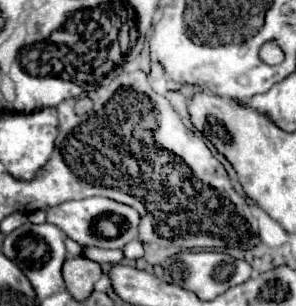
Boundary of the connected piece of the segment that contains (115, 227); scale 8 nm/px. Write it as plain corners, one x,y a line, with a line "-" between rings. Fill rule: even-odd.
94,196
94,198
84,198
84,200
72,200
72,202
50,208
46,222
58,226
68,238
78,242
82,248
84,246
124,248
130,240
138,236
140,216
138,212
134,212
134,208
126,204
118,204
114,200

